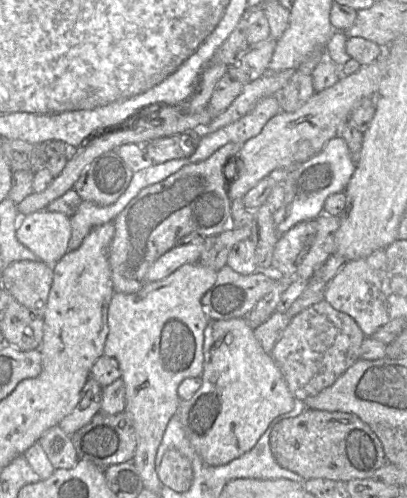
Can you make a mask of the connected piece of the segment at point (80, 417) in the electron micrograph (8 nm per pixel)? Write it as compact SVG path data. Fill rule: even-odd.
M91 378L85 382L75 407L58 424L65 434L73 435L101 410L102 390L103 388Z

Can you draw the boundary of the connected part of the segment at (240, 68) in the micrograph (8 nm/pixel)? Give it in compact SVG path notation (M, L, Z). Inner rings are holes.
M272 37L250 45L235 57L226 74L242 85L256 80L267 71L276 46L277 40Z

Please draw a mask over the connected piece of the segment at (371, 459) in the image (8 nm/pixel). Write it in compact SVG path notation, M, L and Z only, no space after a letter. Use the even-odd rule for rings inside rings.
M306 409L300 415L281 420L270 434L270 448L276 462L305 480L326 478L348 482L372 478L376 470L388 463L383 446L373 430L357 415L345 412Z

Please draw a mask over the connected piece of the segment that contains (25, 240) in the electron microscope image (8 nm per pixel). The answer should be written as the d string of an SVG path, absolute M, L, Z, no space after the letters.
M47 209L23 216L18 221L16 237L20 243L30 249L41 261L53 265L68 252L71 238L70 217L60 212L51 212Z

